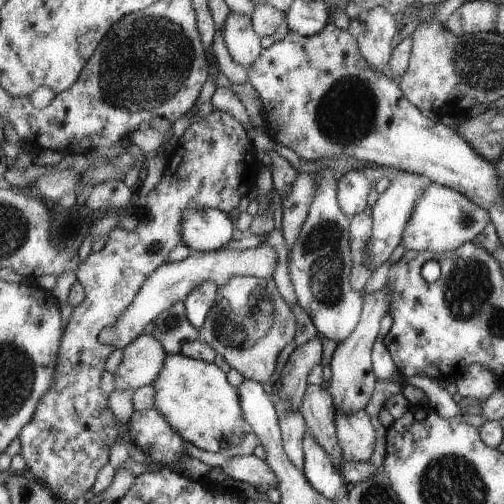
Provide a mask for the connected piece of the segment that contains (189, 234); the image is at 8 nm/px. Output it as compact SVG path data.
M219 209L186 210L182 243L198 251L216 251L233 238L233 222Z

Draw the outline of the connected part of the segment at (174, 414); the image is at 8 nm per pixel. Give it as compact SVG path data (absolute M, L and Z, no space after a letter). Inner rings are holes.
M181 353L168 355L153 386L156 388L156 410L165 415L182 439L196 448L216 453L227 447L238 446L246 437L249 424L242 414L241 395L232 388L216 364L186 358Z

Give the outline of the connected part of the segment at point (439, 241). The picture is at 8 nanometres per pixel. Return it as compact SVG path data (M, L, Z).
M432 183L428 186L428 190L424 190L422 196L418 196L412 218L402 236L401 246L404 247L405 252L408 250L430 253L449 252L473 242L474 238L483 233L491 222L489 212L484 207L477 206L472 199L468 199L460 191Z

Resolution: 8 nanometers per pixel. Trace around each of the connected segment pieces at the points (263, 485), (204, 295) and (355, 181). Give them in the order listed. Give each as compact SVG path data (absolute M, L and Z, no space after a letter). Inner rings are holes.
M255 455L234 456L230 458L228 466L223 471L228 479L252 484L261 493L278 488L278 478L272 472L270 464L266 464L264 460L260 460Z
M202 282L198 288L194 288L188 297L184 298L183 304L188 321L196 329L200 329L209 314L212 302L216 298L218 286L214 282Z
M350 170L339 179L338 202L342 211L350 218L363 213L368 206L368 196L374 182L366 178L360 170Z

